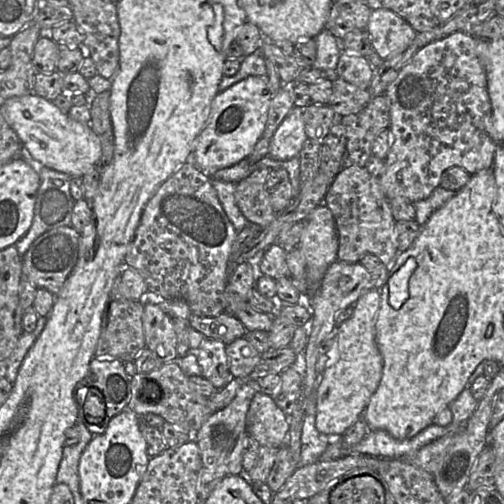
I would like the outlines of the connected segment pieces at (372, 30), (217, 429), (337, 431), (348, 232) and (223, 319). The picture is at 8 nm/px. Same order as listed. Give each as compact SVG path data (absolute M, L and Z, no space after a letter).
M384 8L371 11L367 32L374 51L383 60L403 53L417 34L405 19Z
M245 380L235 398L224 409L214 412L196 434L202 466L199 472L197 493L199 500L206 500L216 485L228 475L239 475L243 470L242 452L245 445L246 415L254 395L260 391L257 380Z
M371 289L355 303L353 315L337 327L332 357L316 390L316 428L325 435L343 435L360 417L377 389L383 371L383 357L375 341L380 289Z
M365 166L343 167L333 180L324 200L336 223L338 260L357 263L364 255L373 254L385 266L394 266L399 253L396 221L377 177L371 175Z
M226 311L216 317L192 314L188 319L188 324L205 337L222 341L225 345L242 338L247 332L242 322Z

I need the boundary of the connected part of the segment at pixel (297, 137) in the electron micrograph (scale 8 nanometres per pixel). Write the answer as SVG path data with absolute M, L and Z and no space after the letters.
M294 106L274 133L269 155L277 160L290 160L299 156L308 138L303 118L305 107Z

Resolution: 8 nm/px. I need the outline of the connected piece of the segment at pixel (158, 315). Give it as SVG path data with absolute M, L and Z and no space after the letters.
M147 298L144 300L143 329L147 349L157 354L163 363L176 361L177 337L172 317Z

